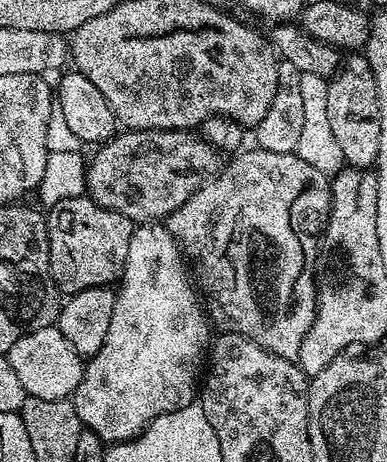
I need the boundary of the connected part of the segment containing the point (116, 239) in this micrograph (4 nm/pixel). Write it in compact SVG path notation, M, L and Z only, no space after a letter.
M87 196L54 204L46 217L50 236L50 270L61 295L119 283L130 256L134 223L129 218L110 208L102 208Z

